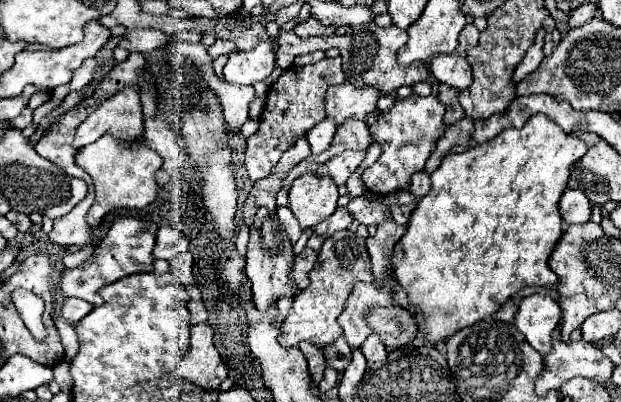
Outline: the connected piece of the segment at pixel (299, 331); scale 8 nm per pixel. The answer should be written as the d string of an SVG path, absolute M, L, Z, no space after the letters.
M342 230L326 238L326 242L322 244L322 254L318 252L318 260L314 268L310 270L308 278L310 278L310 286L302 290L300 294L296 294L292 312L290 316L286 316L282 324L282 334L278 336L278 342L282 346L298 346L298 342L308 340L324 348L342 334L338 316L344 310L344 304L352 286L360 280L364 282L374 280L372 270L370 270L370 256L366 252L366 238L350 230Z

